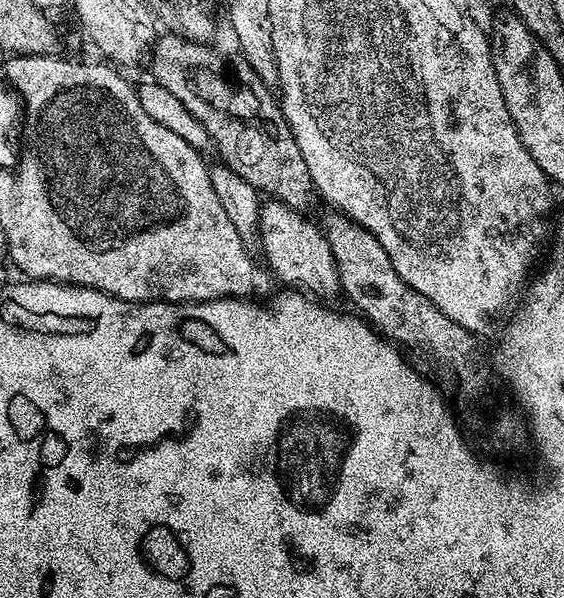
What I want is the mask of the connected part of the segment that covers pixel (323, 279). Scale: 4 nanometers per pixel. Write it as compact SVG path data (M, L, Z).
M265 199L260 206L260 248L264 260L278 279L292 290L299 290L321 302L332 302L341 295L340 275L324 237L321 225L305 213L295 212L281 200Z

